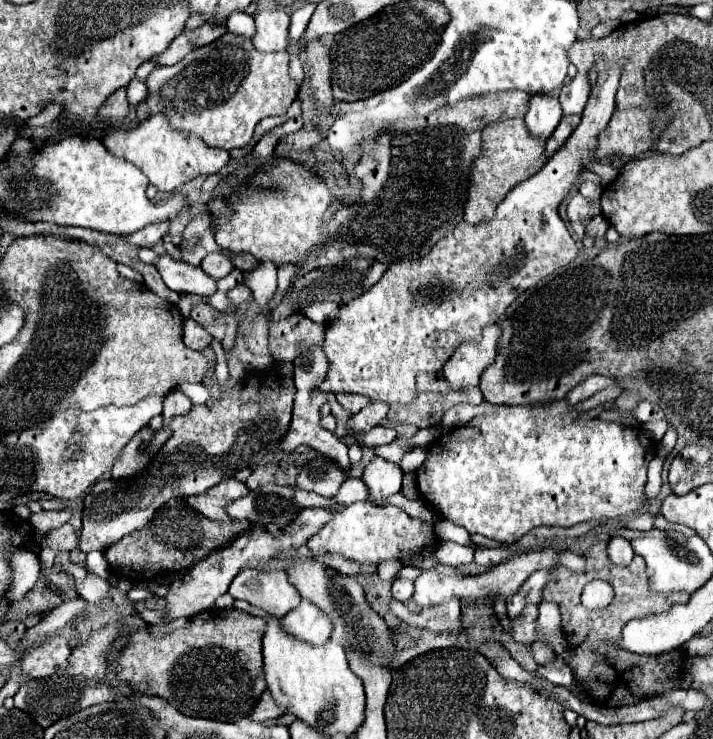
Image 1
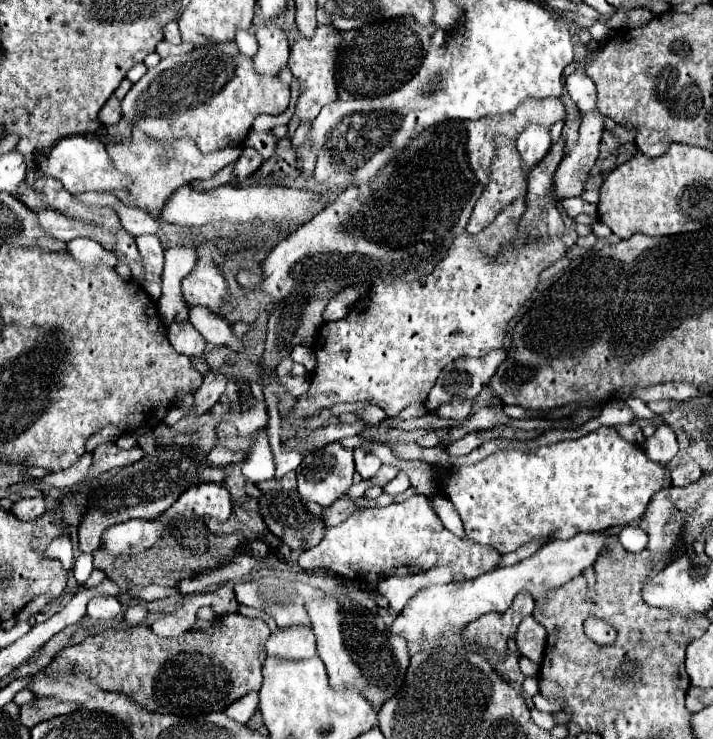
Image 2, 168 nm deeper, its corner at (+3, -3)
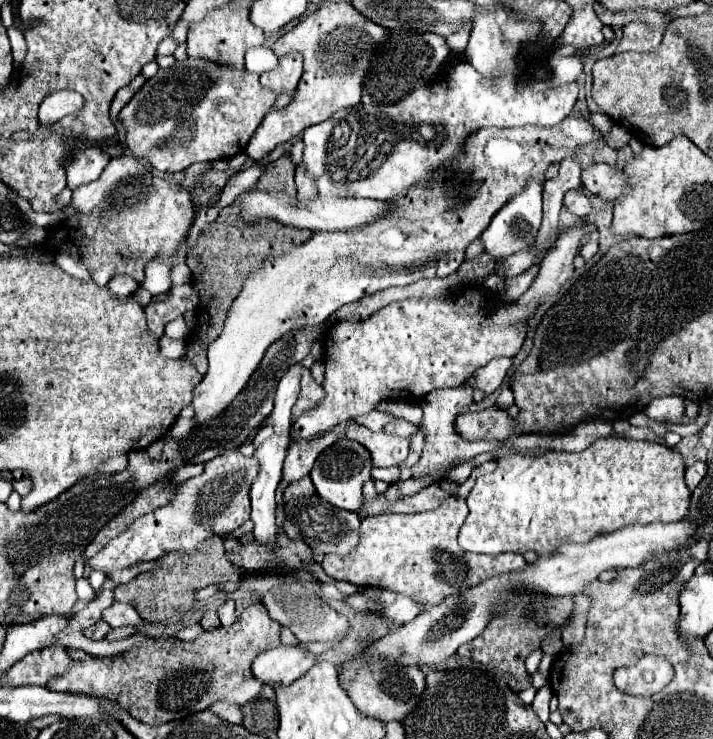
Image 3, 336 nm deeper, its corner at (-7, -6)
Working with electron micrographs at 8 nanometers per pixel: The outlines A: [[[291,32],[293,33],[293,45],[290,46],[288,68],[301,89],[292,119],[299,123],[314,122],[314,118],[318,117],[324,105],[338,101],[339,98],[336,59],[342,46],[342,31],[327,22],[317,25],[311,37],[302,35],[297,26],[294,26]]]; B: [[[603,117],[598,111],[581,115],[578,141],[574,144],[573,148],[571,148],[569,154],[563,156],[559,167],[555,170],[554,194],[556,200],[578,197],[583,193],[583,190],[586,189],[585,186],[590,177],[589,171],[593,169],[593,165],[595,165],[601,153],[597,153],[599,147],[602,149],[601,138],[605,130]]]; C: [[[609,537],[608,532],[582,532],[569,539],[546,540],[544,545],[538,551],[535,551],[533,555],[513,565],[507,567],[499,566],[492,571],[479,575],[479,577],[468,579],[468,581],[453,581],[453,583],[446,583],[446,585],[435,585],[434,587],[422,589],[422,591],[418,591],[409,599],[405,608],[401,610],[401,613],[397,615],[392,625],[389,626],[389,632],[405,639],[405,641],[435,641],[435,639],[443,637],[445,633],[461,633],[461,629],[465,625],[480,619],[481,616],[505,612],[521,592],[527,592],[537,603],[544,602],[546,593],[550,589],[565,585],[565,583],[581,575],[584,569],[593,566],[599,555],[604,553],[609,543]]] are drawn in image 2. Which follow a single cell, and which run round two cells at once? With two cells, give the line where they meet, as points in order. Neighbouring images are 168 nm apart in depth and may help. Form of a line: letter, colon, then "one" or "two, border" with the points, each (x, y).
A: one
B: one
C: one

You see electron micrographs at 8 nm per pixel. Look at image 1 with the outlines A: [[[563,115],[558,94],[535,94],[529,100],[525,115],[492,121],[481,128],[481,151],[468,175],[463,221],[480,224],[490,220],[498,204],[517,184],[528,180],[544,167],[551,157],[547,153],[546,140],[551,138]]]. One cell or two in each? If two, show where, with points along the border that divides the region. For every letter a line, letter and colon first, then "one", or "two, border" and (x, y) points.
A: two, border (525, 115), (524, 125), (527, 129), (534, 136), (545, 140)

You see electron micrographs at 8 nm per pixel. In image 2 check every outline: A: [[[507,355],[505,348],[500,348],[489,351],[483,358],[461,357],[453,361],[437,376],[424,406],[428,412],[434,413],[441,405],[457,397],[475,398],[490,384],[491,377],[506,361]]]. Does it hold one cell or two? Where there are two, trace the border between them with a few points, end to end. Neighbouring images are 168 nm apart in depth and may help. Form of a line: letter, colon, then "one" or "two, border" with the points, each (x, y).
A: one

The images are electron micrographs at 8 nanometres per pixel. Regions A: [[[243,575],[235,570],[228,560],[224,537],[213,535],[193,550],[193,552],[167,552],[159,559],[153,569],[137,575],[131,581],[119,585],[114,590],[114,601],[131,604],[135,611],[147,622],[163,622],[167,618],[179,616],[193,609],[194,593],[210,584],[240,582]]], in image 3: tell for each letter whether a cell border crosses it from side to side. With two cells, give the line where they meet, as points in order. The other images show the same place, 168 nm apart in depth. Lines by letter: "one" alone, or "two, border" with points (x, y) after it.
A: one

